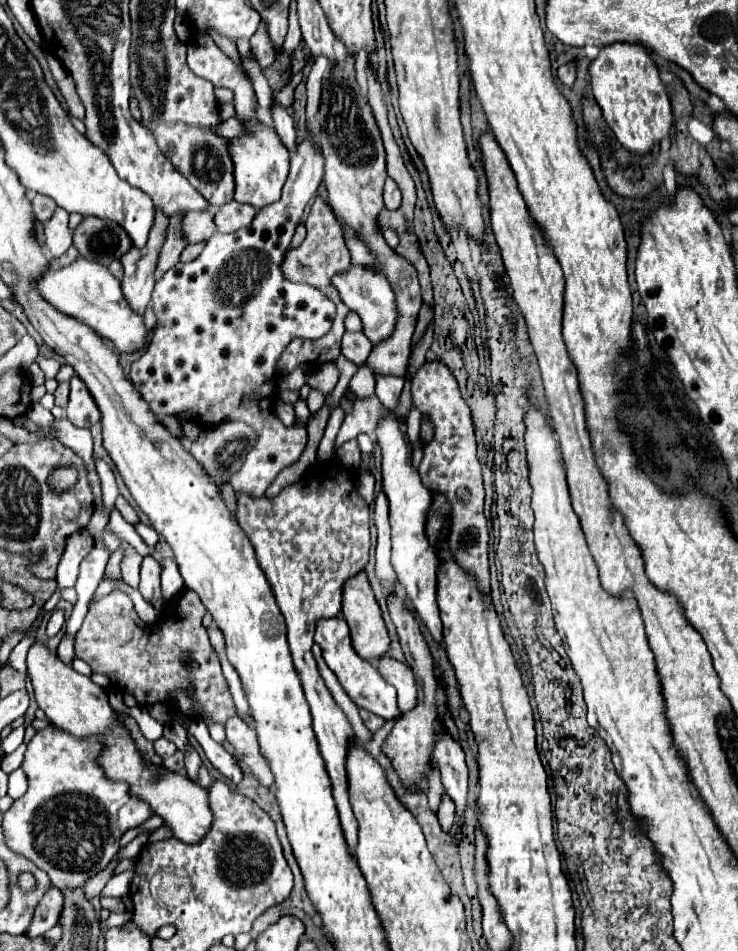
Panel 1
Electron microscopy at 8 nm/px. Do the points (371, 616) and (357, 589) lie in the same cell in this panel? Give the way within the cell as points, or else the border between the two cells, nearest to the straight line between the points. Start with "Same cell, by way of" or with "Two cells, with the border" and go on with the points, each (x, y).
Same cell, by way of (364, 603)

